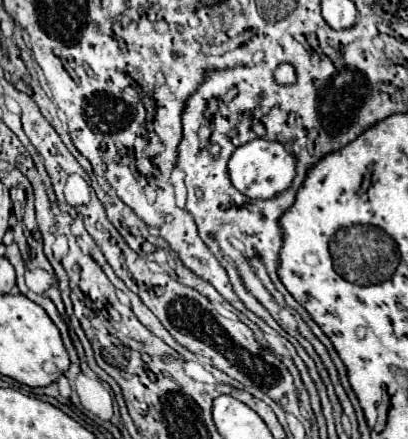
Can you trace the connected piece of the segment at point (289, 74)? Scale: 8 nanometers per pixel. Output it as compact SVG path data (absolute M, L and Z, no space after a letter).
M281 64L275 70L274 79L279 85L291 85L297 79L295 69L292 65Z

